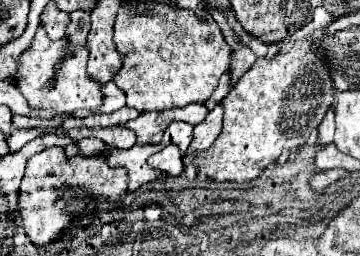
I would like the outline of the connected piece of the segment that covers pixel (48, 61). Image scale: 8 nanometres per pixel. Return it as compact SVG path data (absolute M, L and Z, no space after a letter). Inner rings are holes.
M39 27L37 35L31 43L31 49L25 51L19 59L17 87L29 101L29 107L33 107L33 109L55 109L59 113L67 113L67 111L73 113L73 111L81 111L81 109L95 111L101 105L103 97L101 97L101 85L95 83L91 77L87 77L89 51L87 51L87 47L77 47L75 53L63 61L61 69L55 71L55 65L57 65L59 57L65 53L65 49L67 49L65 39L49 41L43 27ZM51 77L57 77L57 81L51 83Z

